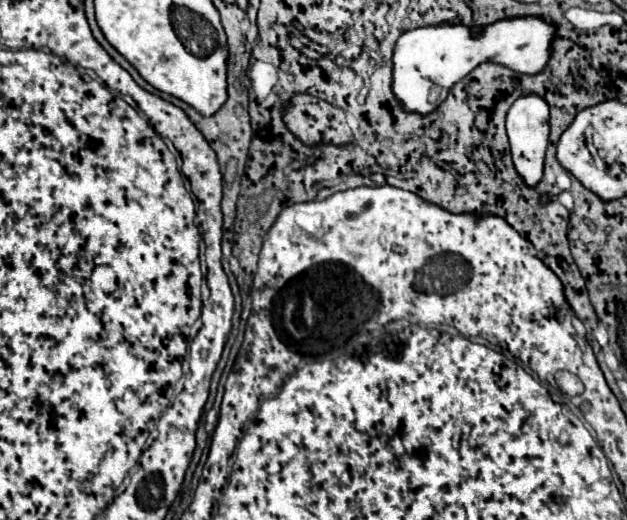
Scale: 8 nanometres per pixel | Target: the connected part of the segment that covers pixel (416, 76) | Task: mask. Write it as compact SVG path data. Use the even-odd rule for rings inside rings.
M512 17L512 19L500 19L494 21L490 25L484 25L482 31L478 35L472 35L472 29L468 25L462 23L438 23L438 25L426 25L426 27L418 27L412 31L406 31L394 49L394 85L392 91L398 97L398 101L402 103L402 107L406 111L416 111L416 113L430 113L434 111L448 95L450 87L460 81L462 77L466 77L474 67L478 67L480 63L498 63L504 65L516 73L524 73L524 75L536 75L540 73L552 53L552 41L556 37L556 25L544 21L544 17Z

